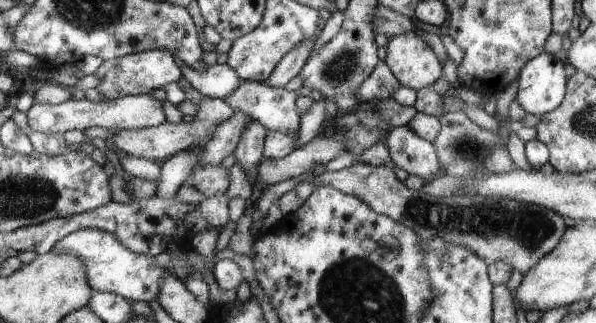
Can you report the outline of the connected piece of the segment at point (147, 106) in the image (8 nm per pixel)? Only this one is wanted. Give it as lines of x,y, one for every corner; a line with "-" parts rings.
151,94
123,96
117,100
104,100
103,102
93,102
83,98
82,100
67,100
60,104
33,104
27,110
26,115
28,125
34,132
48,134
64,134
72,129
85,131
93,126
136,130
159,127
167,122
166,113
163,112
163,102
155,99

